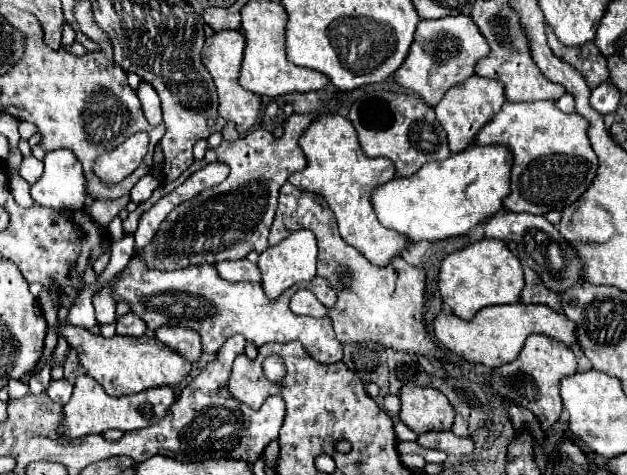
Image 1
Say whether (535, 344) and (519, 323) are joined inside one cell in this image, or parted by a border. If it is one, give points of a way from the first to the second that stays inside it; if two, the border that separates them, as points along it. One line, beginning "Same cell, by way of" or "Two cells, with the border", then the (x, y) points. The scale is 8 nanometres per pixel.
Two cells, with the border (502, 366), (518, 358), (520, 351), (524, 348), (526, 339), (533, 334), (546, 335), (546, 337), (566, 343), (571, 348), (574, 347)

